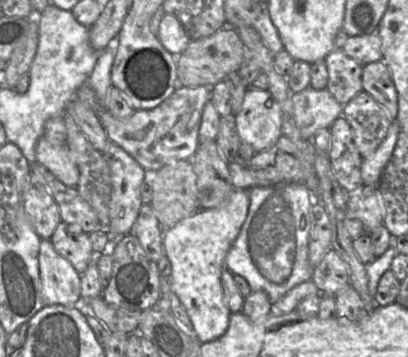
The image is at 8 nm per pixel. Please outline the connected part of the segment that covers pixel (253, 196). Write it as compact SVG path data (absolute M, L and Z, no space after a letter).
M300 183L256 186L248 192L248 213L226 255L225 266L233 275L245 278L251 292L264 291L272 304L295 286L312 279L315 267L309 262L308 242L314 197Z

